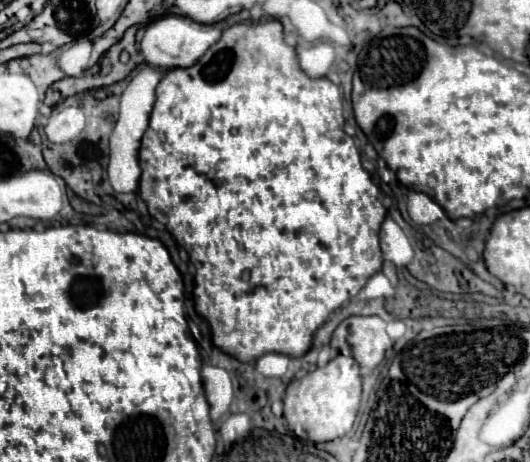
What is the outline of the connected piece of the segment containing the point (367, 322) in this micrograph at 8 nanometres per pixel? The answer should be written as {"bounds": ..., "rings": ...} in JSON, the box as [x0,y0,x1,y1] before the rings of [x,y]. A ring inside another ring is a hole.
{"bounds":[332,316,392,370],"rings":[[[350,316],[336,328],[332,346],[352,354],[354,360],[360,364],[360,368],[374,370],[384,360],[384,354],[392,346],[392,340],[386,334],[386,322],[382,318],[378,318],[378,316]]]}

